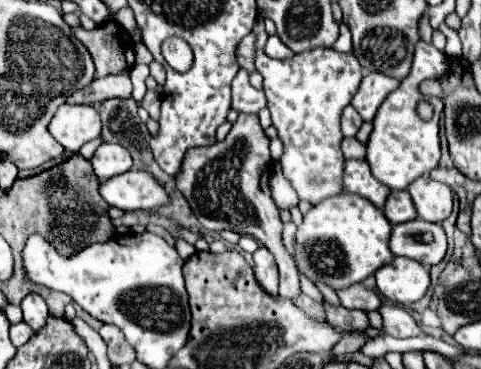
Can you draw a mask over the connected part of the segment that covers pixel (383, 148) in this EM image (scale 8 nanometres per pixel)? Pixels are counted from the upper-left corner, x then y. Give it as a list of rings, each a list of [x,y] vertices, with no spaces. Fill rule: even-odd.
[[[423,40],[417,42],[415,46],[415,56],[413,56],[413,66],[407,78],[401,80],[399,88],[395,88],[393,94],[385,98],[385,104],[377,110],[377,116],[373,120],[373,132],[367,142],[367,162],[371,166],[373,176],[389,186],[391,190],[405,190],[415,178],[431,172],[439,158],[439,116],[443,110],[441,100],[437,98],[427,98],[427,102],[433,106],[433,118],[431,120],[421,120],[417,114],[417,104],[423,98],[419,92],[419,84],[427,78],[437,78],[447,70],[447,58],[443,52],[439,52],[433,44],[425,44]]]

